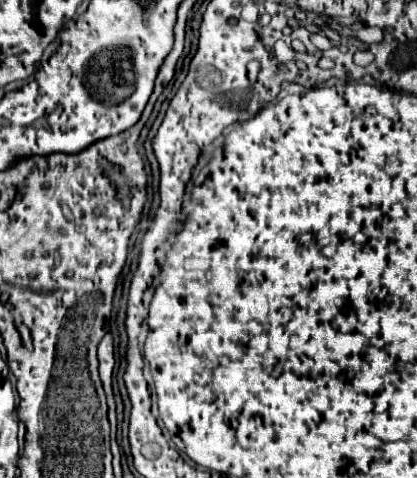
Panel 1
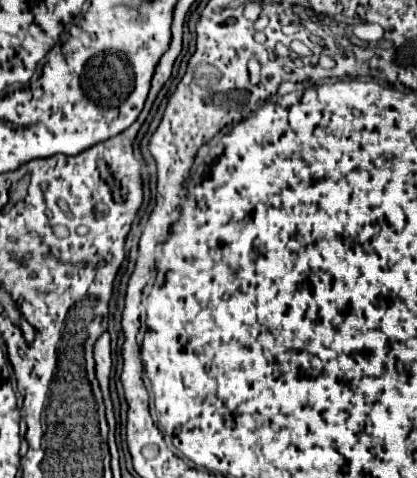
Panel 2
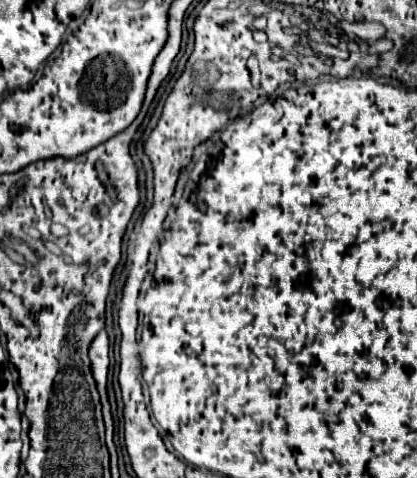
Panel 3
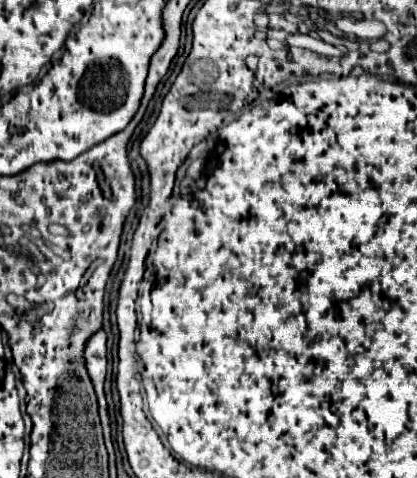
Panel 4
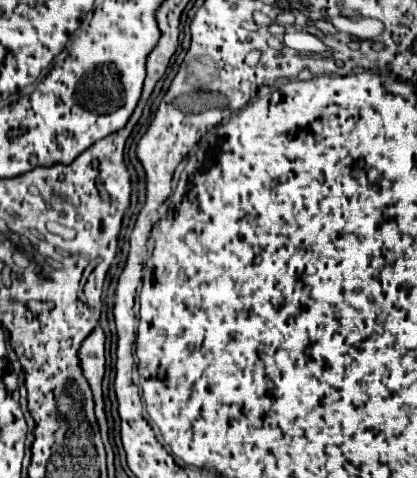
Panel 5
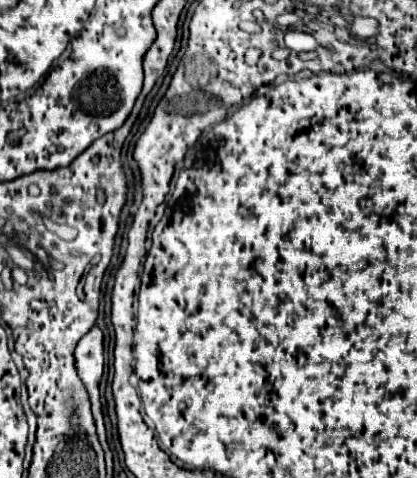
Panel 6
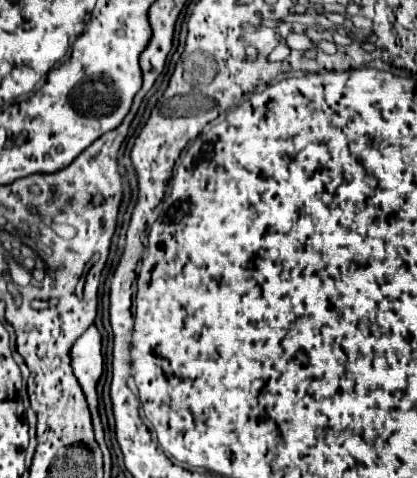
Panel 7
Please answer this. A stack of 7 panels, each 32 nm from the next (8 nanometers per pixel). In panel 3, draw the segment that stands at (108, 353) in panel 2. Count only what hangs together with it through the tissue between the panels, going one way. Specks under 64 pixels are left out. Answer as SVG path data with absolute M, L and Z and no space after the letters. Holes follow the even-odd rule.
M102 330L90 348L90 360L92 360L92 372L100 390L100 398L108 398L106 394L106 382L108 382L108 366L110 366L110 356L108 356L110 348L108 348L108 334Z

